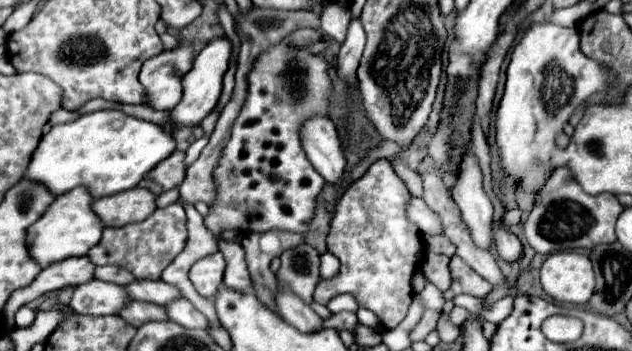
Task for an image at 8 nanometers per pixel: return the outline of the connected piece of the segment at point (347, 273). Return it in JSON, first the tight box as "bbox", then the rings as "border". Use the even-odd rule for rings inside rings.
{"bbox":[314,159,424,329],"border":[[[378,159],[372,167],[348,187],[336,207],[326,237],[328,251],[342,263],[340,273],[332,281],[320,281],[314,299],[326,305],[340,293],[356,295],[360,307],[378,315],[386,329],[394,329],[412,303],[412,275],[418,269],[424,245],[418,227],[406,219],[406,201],[410,191],[394,173],[388,159]]]}

